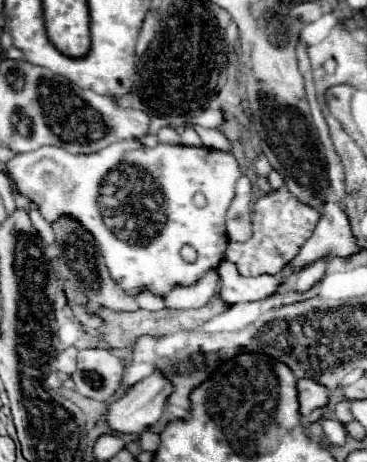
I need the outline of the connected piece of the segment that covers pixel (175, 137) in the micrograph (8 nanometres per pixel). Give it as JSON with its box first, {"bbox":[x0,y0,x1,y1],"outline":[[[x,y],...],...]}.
{"bbox":[158,126,180,144],"outline":[[[164,126],[164,128],[160,128],[160,132],[158,132],[158,140],[160,140],[160,142],[178,144],[178,142],[180,142],[180,134],[178,134],[174,128],[170,128],[170,126]]]}

